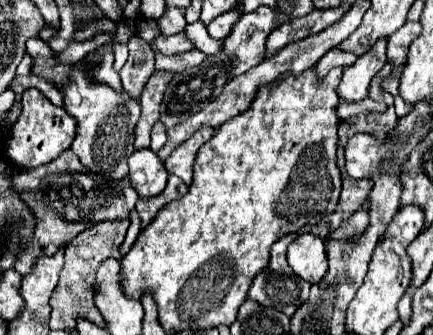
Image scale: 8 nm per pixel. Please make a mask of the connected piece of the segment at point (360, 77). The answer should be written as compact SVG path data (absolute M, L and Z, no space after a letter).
M378 40L364 56L356 60L354 66L346 68L342 82L338 86L338 96L346 102L360 102L368 98L372 78L386 64L386 40Z

